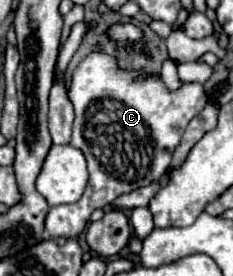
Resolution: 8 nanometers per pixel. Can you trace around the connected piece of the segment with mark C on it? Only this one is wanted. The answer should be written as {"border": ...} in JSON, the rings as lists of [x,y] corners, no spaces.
{"border":[[[90,52],[82,58],[82,62],[76,66],[72,74],[72,84],[68,88],[68,100],[72,102],[74,112],[76,112],[70,144],[82,150],[88,162],[90,180],[84,190],[84,196],[76,204],[64,204],[64,206],[50,208],[46,216],[46,230],[50,238],[76,238],[86,228],[90,214],[96,208],[106,208],[118,196],[138,190],[142,186],[150,186],[152,182],[160,180],[172,164],[172,154],[176,146],[180,144],[180,138],[182,138],[182,132],[188,120],[192,120],[196,114],[202,112],[202,108],[208,102],[208,96],[200,82],[182,82],[178,90],[168,90],[160,76],[146,74],[142,70],[120,68],[118,58],[104,54],[104,52]]]}

